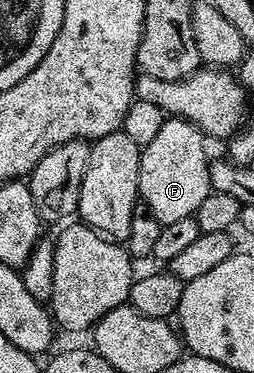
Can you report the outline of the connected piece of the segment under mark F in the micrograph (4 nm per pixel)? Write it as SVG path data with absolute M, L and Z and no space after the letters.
M164 118L157 137L139 152L139 198L147 214L157 222L172 223L181 217L192 217L197 205L210 195L209 158L202 131L188 119Z

